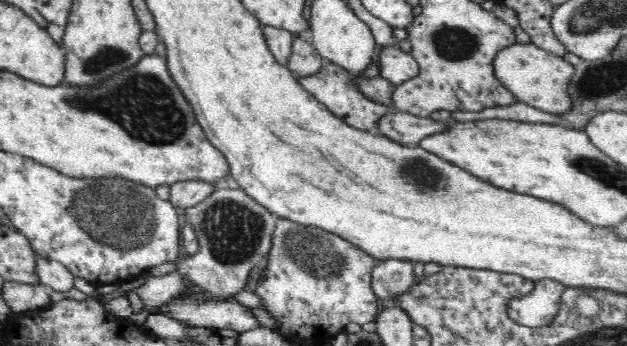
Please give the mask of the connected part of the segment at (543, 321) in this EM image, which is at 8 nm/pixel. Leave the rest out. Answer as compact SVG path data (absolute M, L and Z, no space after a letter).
M549 278L534 281L533 284L526 297L509 300L506 309L508 317L518 325L531 328L551 325L567 286Z

